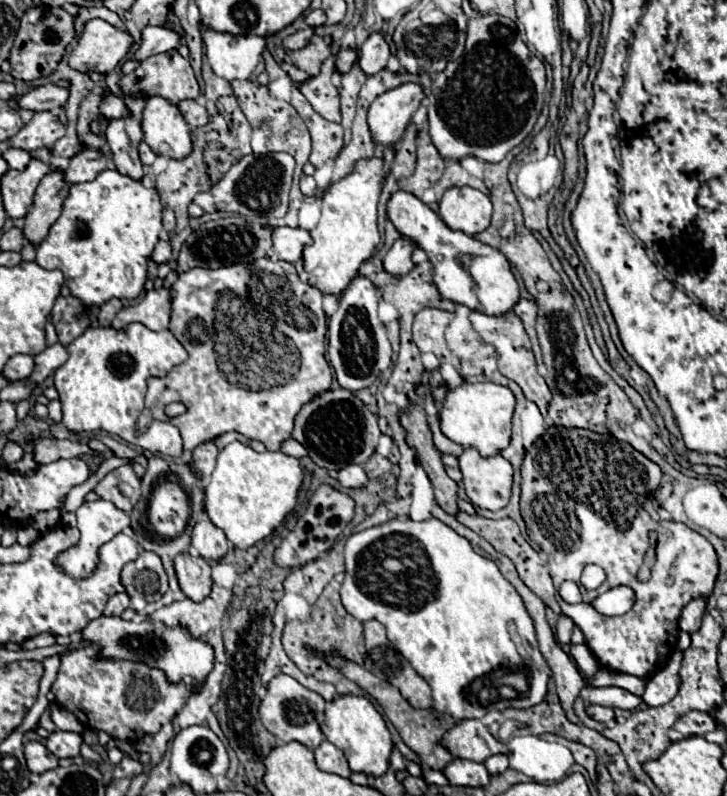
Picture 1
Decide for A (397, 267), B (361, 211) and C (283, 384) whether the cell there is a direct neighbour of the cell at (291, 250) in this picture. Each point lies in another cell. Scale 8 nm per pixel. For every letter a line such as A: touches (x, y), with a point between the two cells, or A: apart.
A: apart
B: touches (308, 245)
C: touches (283, 260)

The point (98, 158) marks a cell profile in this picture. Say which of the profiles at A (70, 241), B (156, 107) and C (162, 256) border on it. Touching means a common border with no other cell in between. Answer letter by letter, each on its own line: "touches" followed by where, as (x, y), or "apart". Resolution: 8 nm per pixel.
A: touches (93, 178)
B: apart
C: apart

